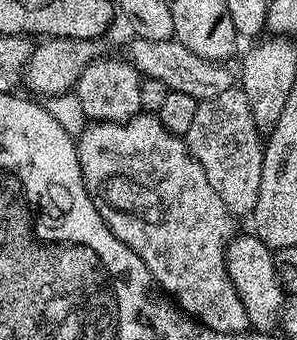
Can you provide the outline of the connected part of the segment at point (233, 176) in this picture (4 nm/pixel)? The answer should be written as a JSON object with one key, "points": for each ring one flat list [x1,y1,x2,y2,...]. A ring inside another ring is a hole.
{"points":[[231,88,220,92,220,96,201,99,184,141,200,168,204,168,208,184,216,188,216,196,224,200,228,209,235,216,253,215,256,196,260,196,264,134,256,128,248,96,244,96,241,88]]}

